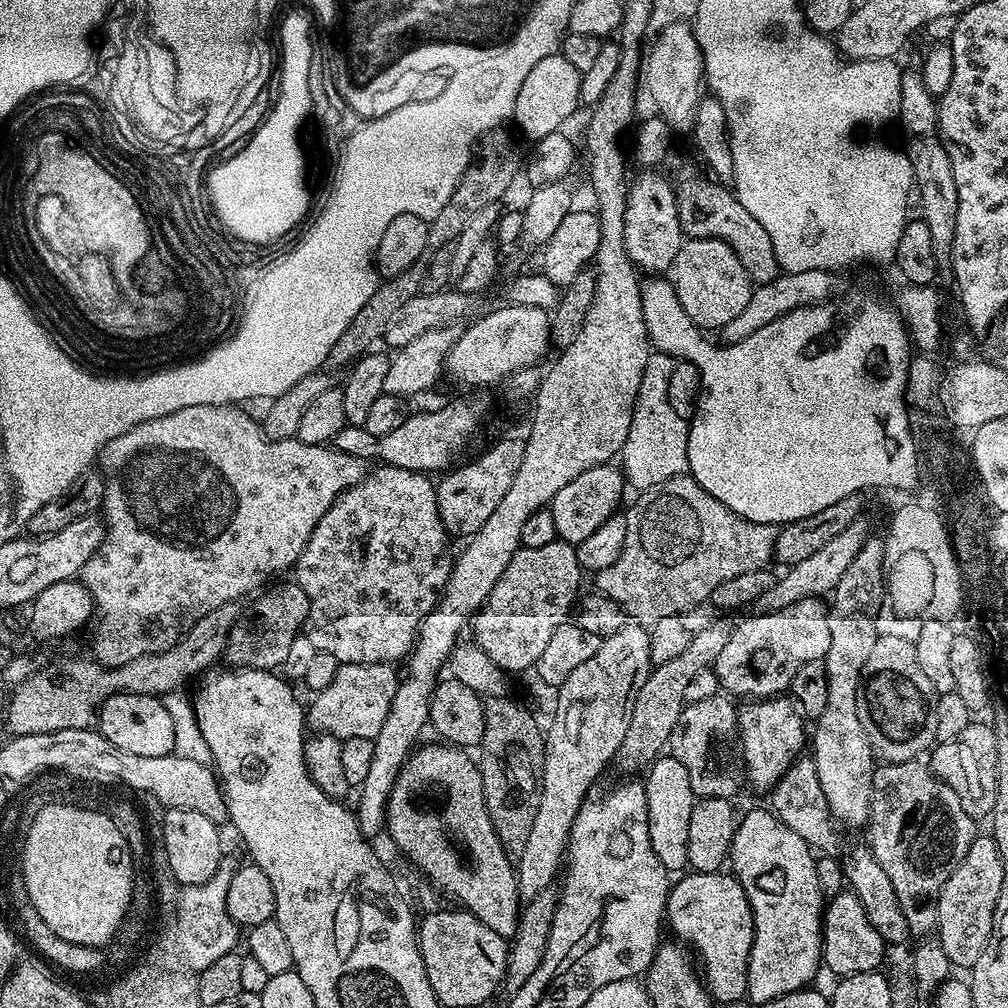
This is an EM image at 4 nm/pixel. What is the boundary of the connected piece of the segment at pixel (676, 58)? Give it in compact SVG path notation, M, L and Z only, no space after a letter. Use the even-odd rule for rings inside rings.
M680 21L659 29L655 36L657 38L652 48L650 46L647 49L642 75L637 84L636 117L640 120L658 117L667 121L675 133L691 133L698 102L704 97L705 83L704 55L698 46L696 33L691 23Z

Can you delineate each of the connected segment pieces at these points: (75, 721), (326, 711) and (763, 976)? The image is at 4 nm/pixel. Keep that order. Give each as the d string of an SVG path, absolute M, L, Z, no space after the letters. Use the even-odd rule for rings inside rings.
M235 600L226 602L218 610L206 614L196 624L191 625L176 643L164 652L155 652L142 658L134 658L134 662L126 662L117 668L105 666L95 658L88 660L56 660L44 669L33 671L27 680L21 680L11 689L12 701L8 704L8 728L12 736L26 734L46 734L54 730L70 730L71 728L90 728L97 723L100 707L104 701L117 692L133 692L143 696L159 696L164 692L183 689L191 676L199 677L213 667L212 664L223 655L228 635L242 615L241 605Z
M342 664L332 680L306 708L306 724L316 732L346 738L370 738L375 740L386 714L390 714L390 702L394 702L394 690L398 683L397 669L391 664Z
M767 807L756 808L739 817L732 839L730 868L740 881L742 890L752 907L754 918L754 942L748 959L747 999L753 1005L762 1006L774 998L782 998L788 992L809 987L816 971L822 968L824 950L824 910L826 897L818 886L818 870L813 849L773 814Z

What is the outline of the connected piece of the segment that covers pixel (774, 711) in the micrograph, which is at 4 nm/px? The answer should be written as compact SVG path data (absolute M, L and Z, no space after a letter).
M784 694L769 699L753 699L745 704L748 705L741 712L739 709L734 716L734 724L738 729L738 748L744 751L742 768L747 783L749 780L758 791L768 794L805 751L806 720L795 703Z

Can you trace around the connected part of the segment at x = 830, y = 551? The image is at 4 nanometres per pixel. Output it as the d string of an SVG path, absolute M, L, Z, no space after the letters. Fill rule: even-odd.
M861 518L850 522L850 526L842 530L842 534L834 534L834 538L830 538L830 542L826 542L826 546L819 548L815 554L810 554L810 558L791 565L785 571L788 572L785 576L777 575L773 579L770 590L756 599L755 611L757 613L777 612L806 596L827 597L838 586L842 574L846 574L850 562L858 558L858 550L862 550L862 546L870 538L866 520Z

